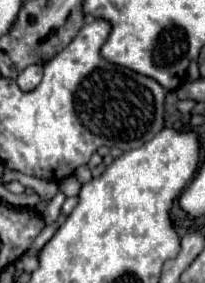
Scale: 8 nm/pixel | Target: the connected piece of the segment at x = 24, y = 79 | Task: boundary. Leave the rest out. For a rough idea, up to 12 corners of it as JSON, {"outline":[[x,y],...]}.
{"outline":[[31,65],[17,77],[21,91],[33,91],[43,79],[43,67]]}

